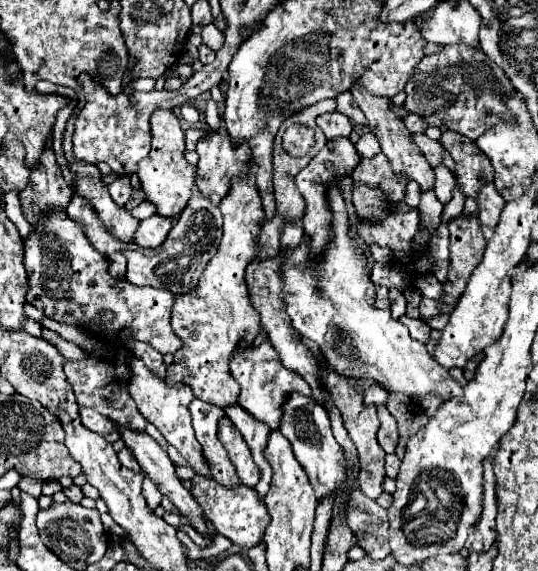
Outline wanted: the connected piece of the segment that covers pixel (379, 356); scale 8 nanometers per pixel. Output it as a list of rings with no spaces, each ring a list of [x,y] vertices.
[[[338,185],[330,187],[330,209],[334,215],[334,239],[318,265],[312,267],[308,263],[306,271],[296,269],[290,261],[282,265],[282,297],[294,329],[320,347],[328,369],[346,379],[356,381],[358,371],[360,377],[372,379],[390,393],[406,393],[406,397],[434,395],[440,401],[448,401],[452,395],[460,395],[462,387],[448,375],[448,369],[434,361],[426,345],[412,339],[408,329],[390,317],[390,309],[376,309],[376,287],[370,281],[368,259],[348,237],[348,213]]]

